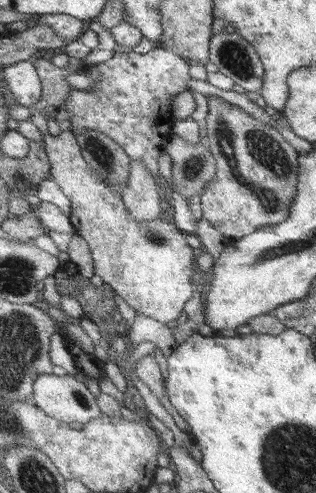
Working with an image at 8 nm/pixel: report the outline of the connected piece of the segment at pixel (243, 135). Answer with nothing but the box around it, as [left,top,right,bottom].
[200,95,300,241]

